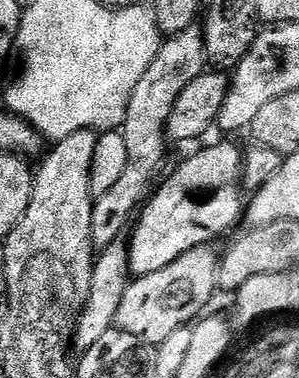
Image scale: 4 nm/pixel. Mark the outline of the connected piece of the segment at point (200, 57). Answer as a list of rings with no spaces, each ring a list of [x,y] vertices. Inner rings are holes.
[[[199,25],[186,28],[186,32],[178,32],[161,41],[158,56],[154,56],[150,68],[146,68],[142,80],[138,80],[138,85],[130,96],[128,118],[122,127],[128,153],[126,172],[122,172],[122,180],[118,180],[110,192],[95,199],[92,207],[92,244],[97,251],[121,241],[125,237],[124,229],[133,225],[138,211],[145,205],[150,194],[148,185],[155,180],[156,173],[164,162],[168,118],[174,112],[174,104],[184,89],[198,80],[200,74],[205,73],[208,65],[204,31]]]

